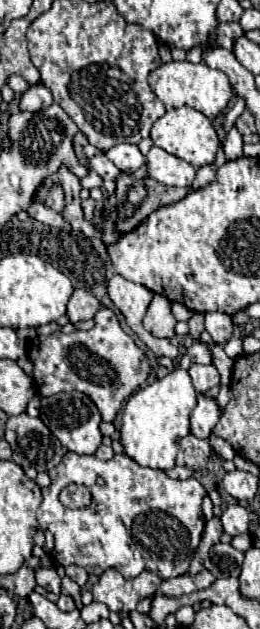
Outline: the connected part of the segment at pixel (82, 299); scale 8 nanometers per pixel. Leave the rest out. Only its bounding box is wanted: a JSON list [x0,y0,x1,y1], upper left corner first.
[67,289,101,323]

